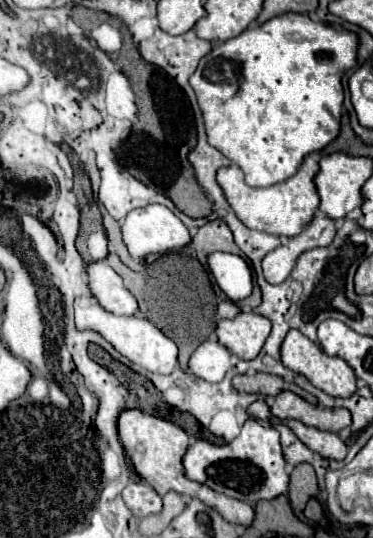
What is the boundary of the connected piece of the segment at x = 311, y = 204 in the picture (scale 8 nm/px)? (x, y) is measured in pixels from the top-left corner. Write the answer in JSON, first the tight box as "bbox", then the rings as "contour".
{"bbox":[217,157,319,237],"contour":[[[305,157],[299,171],[291,179],[271,185],[271,187],[265,187],[265,189],[249,187],[245,183],[243,171],[237,165],[219,169],[217,183],[225,191],[225,197],[231,205],[231,209],[235,211],[235,215],[241,219],[243,225],[247,225],[249,229],[279,235],[279,237],[281,235],[295,237],[297,233],[301,233],[301,229],[305,229],[305,225],[309,225],[309,221],[313,221],[313,215],[319,207],[319,193],[317,193],[317,185],[315,185],[317,173],[319,173],[317,161],[313,157]]]}

